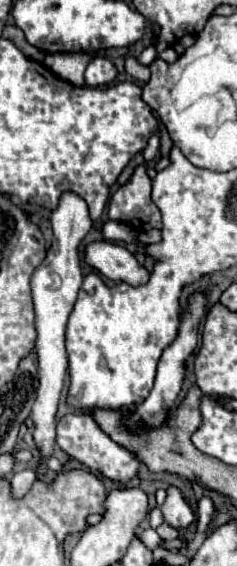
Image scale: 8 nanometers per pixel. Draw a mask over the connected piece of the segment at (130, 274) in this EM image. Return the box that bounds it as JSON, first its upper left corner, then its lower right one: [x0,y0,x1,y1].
[85,242,149,286]

